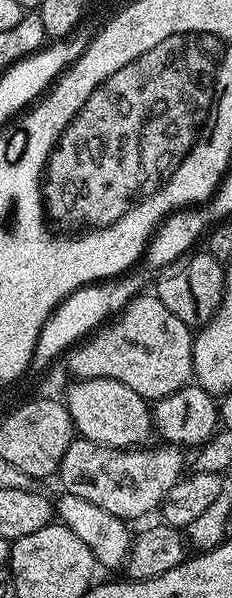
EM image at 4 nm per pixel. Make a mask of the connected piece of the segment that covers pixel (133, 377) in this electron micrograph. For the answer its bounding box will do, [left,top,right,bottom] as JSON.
[66,292,195,400]

